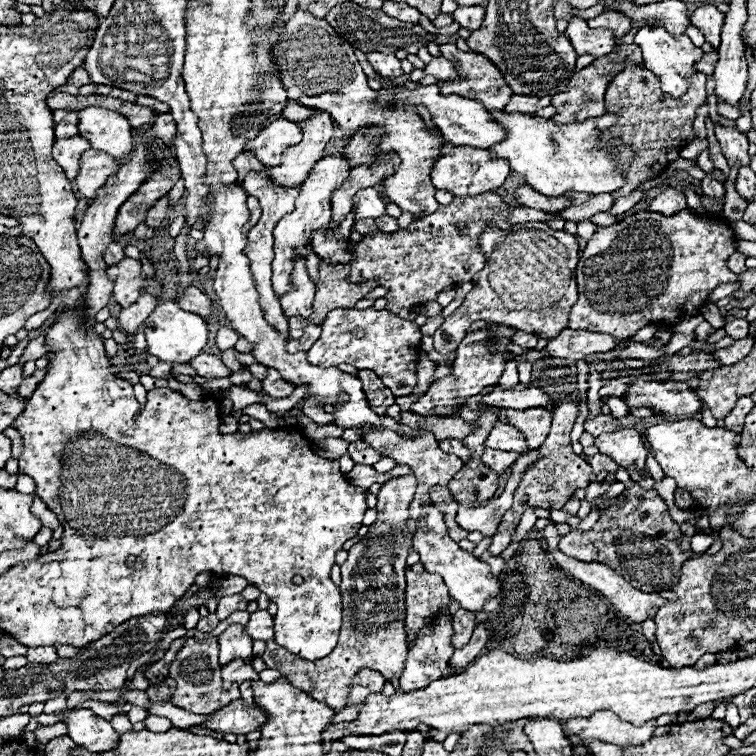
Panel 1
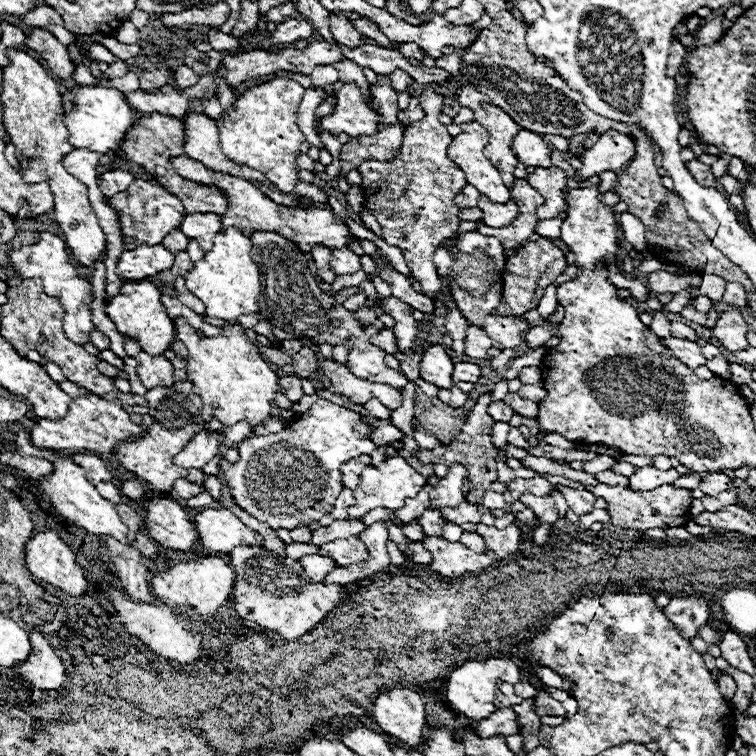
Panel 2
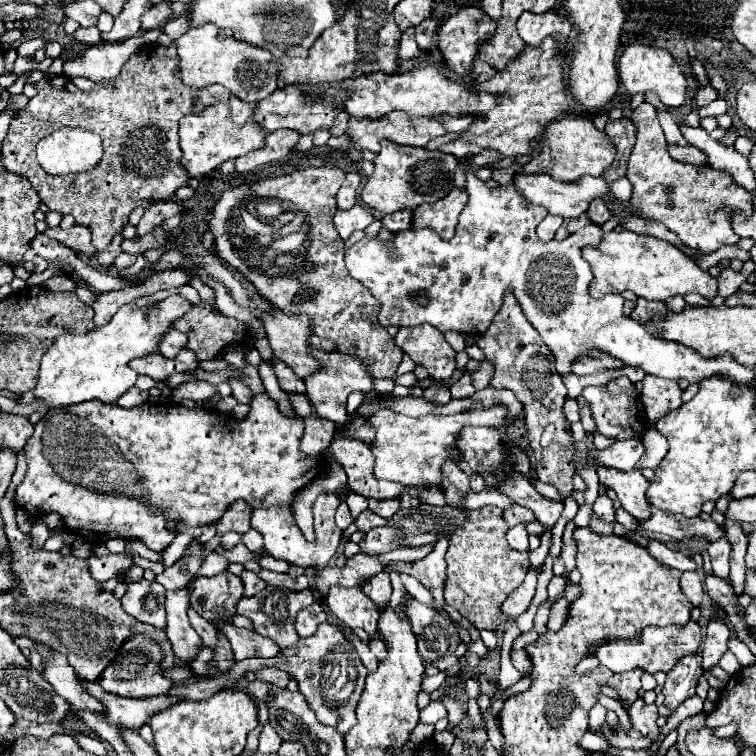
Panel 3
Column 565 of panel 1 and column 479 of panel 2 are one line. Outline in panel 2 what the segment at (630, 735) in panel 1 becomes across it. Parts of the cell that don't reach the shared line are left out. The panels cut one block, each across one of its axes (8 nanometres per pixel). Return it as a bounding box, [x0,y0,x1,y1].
[478,708,520,736]

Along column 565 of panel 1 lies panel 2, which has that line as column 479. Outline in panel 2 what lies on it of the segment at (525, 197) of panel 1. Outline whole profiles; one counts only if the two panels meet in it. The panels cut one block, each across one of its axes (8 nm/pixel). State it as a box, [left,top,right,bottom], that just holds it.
[476,196,518,228]

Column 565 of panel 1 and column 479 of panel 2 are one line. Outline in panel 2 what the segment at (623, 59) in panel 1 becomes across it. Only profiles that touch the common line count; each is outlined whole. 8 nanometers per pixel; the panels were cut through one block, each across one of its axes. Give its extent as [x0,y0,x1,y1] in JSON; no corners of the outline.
[458,86,520,188]

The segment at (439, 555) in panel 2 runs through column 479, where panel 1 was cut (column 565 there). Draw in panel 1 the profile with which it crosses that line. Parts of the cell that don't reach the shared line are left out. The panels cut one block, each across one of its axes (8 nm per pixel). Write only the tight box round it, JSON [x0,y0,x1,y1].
[542,524,666,622]

